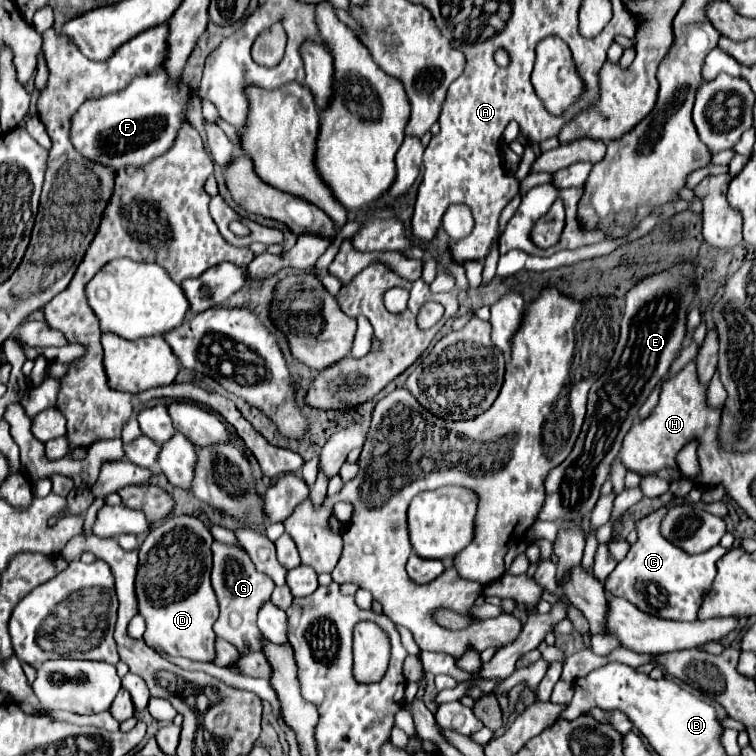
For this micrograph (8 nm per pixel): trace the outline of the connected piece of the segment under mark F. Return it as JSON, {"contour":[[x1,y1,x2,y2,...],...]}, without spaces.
{"contour":[[164,71,136,77,118,95,86,101,72,119,70,143,86,159,104,167,142,167,154,157,166,153,180,129,182,113,186,113,188,91,182,81,168,85]]}

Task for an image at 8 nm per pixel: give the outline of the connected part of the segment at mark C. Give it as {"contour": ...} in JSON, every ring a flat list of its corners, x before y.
{"contour":[[658,509,640,521,636,521,638,541,630,547,628,555,616,565,616,569,606,579,604,587,616,595,624,597,634,603,640,611,662,617,662,619,676,619,676,621,694,621,706,591,710,591,712,581,716,577,716,561,728,553,720,545,698,553,686,555,682,549,674,547,660,535,660,521,666,509]]}

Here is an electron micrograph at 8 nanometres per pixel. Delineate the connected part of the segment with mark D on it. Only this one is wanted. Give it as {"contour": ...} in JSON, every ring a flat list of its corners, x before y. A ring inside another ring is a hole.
{"contour":[[190,515,168,517,162,525,154,527,140,547,140,563,136,573,136,599,138,613,146,621,144,641,152,649,160,649,170,657,186,657,194,661,212,661,214,659,214,631,212,625,218,619,218,603,214,589,210,585,210,567,212,567,212,545,214,537,208,527]]}

